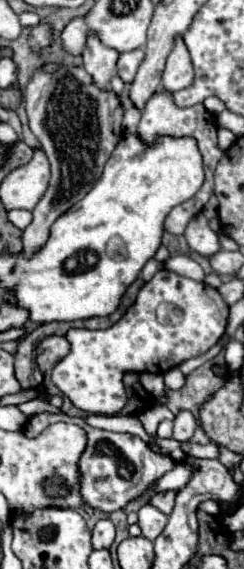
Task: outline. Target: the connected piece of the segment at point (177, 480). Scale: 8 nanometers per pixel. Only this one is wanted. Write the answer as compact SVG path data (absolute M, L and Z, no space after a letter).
M180 461L180 463L176 463L176 467L172 471L168 471L162 479L158 479L152 485L152 489L156 489L156 491L178 491L190 481L192 473L194 473L194 465L190 465L188 461Z

